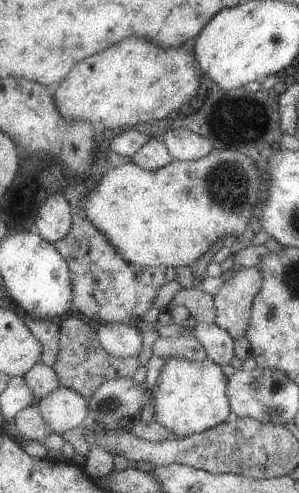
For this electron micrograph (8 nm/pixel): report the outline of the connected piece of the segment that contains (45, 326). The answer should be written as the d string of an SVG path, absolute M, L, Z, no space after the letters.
M28 318L26 324L42 341L44 350L40 361L54 367L60 356L61 327L59 322L46 318L41 318L40 321Z

